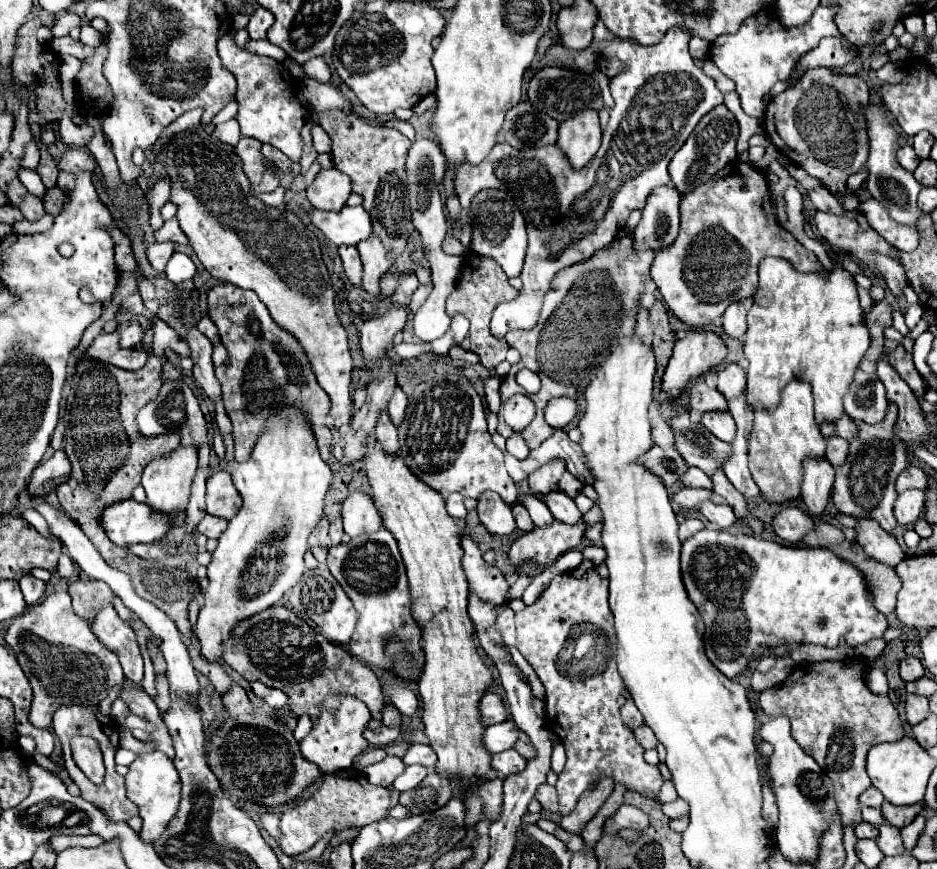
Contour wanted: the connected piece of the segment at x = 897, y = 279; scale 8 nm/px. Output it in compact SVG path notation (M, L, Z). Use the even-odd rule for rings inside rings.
M881 254L875 256L875 262L877 262L877 268L881 270L881 274L883 274L883 278L885 278L887 288L891 290L891 294L895 298L901 298L903 296L903 288L907 284L905 282L905 270L903 270L903 266L897 260L881 256Z

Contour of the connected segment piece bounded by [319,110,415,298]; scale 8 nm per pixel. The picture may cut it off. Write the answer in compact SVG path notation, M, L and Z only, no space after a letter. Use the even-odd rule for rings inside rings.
M339 110L321 112L319 124L333 140L333 166L351 178L353 192L363 196L363 208L373 220L373 236L369 236L369 240L361 240L357 250L363 262L363 288L373 298L381 298L379 278L391 270L415 230L405 184L405 158L411 142L397 130L365 122L355 114L341 114Z

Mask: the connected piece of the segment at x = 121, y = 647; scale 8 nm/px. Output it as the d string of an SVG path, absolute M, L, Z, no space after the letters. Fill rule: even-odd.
M113 606L101 608L101 612L95 616L91 630L95 636L119 656L119 662L123 666L123 672L127 680L141 682L143 680L143 658L141 650L135 638L135 632L129 628L127 622L123 622Z

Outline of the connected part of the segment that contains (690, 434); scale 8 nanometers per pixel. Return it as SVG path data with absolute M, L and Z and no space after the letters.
M701 424L689 428L681 436L675 436L677 450L689 466L703 470L707 476L713 476L721 464L725 464L725 456L729 456L729 444L717 440L709 430Z

